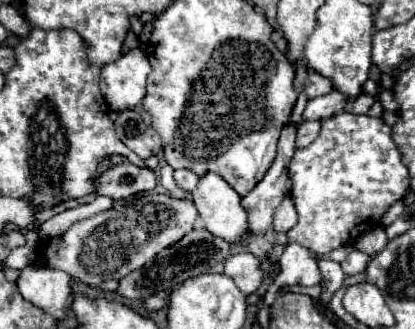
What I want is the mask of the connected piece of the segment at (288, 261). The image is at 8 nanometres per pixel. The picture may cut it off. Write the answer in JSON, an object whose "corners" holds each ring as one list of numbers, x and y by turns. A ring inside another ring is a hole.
{"corners":[[290,242,286,244,278,260,278,272,264,294,266,307,269,308,273,304,276,294,286,286,294,286,294,284,314,286,318,282,320,282,320,270,318,270,316,254,312,254,308,248,296,242]]}

